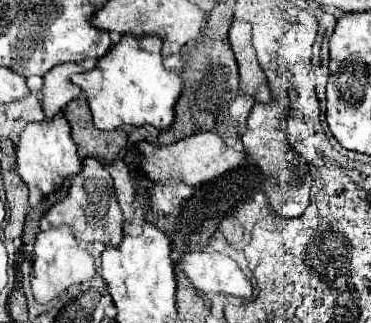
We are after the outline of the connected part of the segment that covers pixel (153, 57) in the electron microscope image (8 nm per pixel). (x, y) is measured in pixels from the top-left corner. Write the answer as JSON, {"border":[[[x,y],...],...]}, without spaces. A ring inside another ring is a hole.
{"border":[[[124,34],[122,40],[98,60],[94,70],[74,74],[72,82],[86,92],[96,128],[116,130],[130,124],[166,130],[174,120],[176,98],[180,98],[182,92],[180,74],[178,68],[164,66],[162,40],[158,36]]]}

